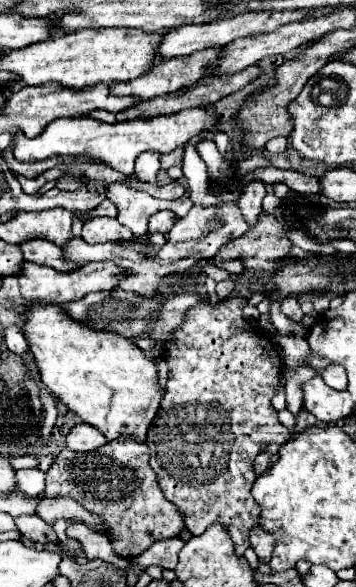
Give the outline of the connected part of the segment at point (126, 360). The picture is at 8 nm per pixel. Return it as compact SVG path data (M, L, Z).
M38 304L32 306L24 336L30 342L30 352L36 358L42 382L56 394L56 398L76 416L80 416L86 424L98 428L108 440L130 436L140 442L146 440L146 432L158 412L158 400L162 398L162 388L158 384L158 370L152 358L148 358L132 340L122 338L110 332L96 332L90 328L80 326L78 322L70 320L58 306Z

